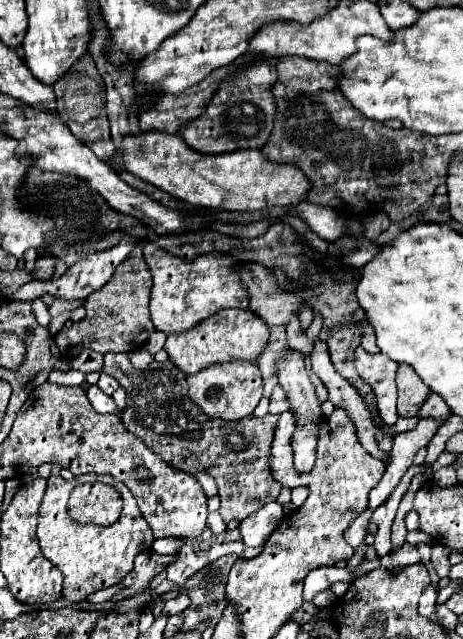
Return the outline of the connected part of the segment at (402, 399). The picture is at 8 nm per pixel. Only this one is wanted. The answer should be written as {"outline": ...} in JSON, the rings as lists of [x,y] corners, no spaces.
{"outline":[[[400,364],[398,368],[398,414],[412,418],[418,414],[422,402],[430,396],[430,388],[410,370],[410,366]]]}

